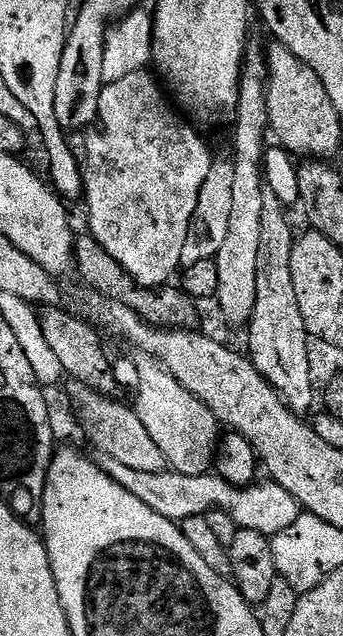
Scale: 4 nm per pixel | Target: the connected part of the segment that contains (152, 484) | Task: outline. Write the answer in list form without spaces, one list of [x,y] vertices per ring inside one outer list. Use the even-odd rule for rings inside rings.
[[[98,453],[96,460],[98,466],[106,472],[124,491],[136,495],[140,503],[148,503],[156,515],[164,515],[164,519],[175,523],[181,523],[186,517],[200,517],[212,509],[219,509],[238,524],[239,529],[251,529],[257,533],[263,533],[265,537],[273,537],[274,534],[284,531],[284,527],[292,527],[300,516],[300,506],[284,487],[274,484],[266,479],[264,483],[255,483],[249,487],[230,485],[223,477],[207,475],[193,477],[192,475],[180,475],[173,471],[164,473],[149,473],[148,471],[136,471],[133,467],[124,467],[117,459]]]

